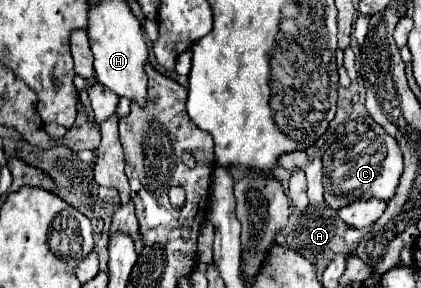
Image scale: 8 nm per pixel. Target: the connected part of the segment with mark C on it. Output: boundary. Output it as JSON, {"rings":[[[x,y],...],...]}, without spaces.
{"rings":[[[358,117],[344,123],[340,137],[324,153],[324,199],[332,209],[346,207],[362,197],[376,197],[388,201],[398,187],[402,175],[402,153],[394,137],[386,135],[374,119]]]}

